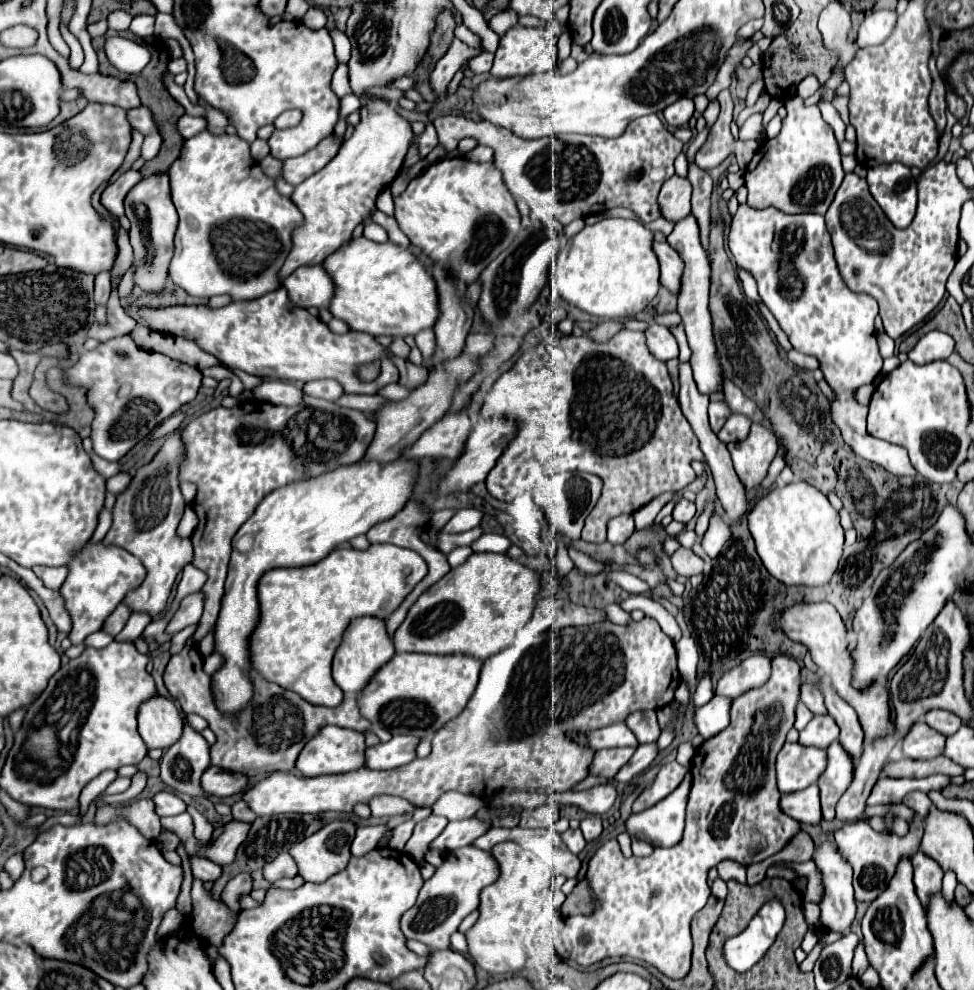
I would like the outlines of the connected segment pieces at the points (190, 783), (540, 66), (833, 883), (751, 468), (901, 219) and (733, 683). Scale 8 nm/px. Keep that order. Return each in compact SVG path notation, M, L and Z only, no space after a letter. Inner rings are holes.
M184 719L182 737L168 747L168 751L160 759L162 781L178 793L186 793L192 797L204 797L200 789L200 773L210 765L210 745L188 725Z
M512 27L508 29L498 45L492 75L494 77L514 77L514 75L530 75L530 73L546 73L554 71L558 63L558 37L550 35L544 27Z
M822 841L812 853L812 861L816 863L816 867L820 871L822 885L824 885L824 895L818 903L820 927L822 927L822 931L836 931L840 935L846 935L850 931L854 917L856 917L856 899L854 899L854 889L852 889L852 867L840 855L838 847L832 841Z
M752 425L752 431L744 441L728 443L728 451L742 485L754 487L766 477L768 467L778 453L778 441L776 435L766 427Z
M902 163L868 169L868 187L894 227L908 227L916 213L916 179Z
M756 653L748 659L744 659L734 669L728 669L720 675L716 683L716 695L722 697L738 697L740 693L746 693L748 689L762 685L770 677L768 657L762 653Z

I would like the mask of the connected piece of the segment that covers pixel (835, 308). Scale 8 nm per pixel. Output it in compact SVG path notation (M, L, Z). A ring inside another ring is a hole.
M740 205L730 223L728 247L730 247L730 253L734 255L736 265L750 271L752 277L756 279L760 299L772 311L778 325L786 333L788 341L792 343L792 347L804 355L812 355L818 359L820 371L824 373L826 383L832 387L836 395L834 401L830 403L830 419L840 429L844 443L850 445L850 449L858 457L884 467L892 475L916 475L916 469L912 469L908 461L908 453L904 453L904 449L900 449L898 445L874 439L872 435L866 433L868 407L856 401L856 391L858 387L872 383L882 369L882 357L878 353L876 335L874 335L874 317L878 315L878 303L874 297L866 293L850 291L846 283L842 281L836 261L834 261L832 241L830 241L830 233L826 229L824 217L818 213L788 215L772 207L754 211L754 209L748 209L748 205Z

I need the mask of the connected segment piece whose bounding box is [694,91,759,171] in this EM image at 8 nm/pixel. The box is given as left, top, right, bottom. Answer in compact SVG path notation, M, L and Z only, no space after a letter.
M724 91L724 93L720 93L718 101L720 101L718 121L712 125L706 143L696 153L694 163L700 169L707 171L716 165L720 165L726 157L734 154L739 160L740 169L746 170L755 155L754 153L759 148L758 144L752 140L739 141L732 137L732 133L730 133L730 121L732 119L728 119L728 117L732 117L732 97L728 91Z

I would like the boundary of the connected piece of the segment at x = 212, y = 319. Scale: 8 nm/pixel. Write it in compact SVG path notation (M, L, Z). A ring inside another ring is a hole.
M284 287L266 293L260 299L252 301L232 301L224 307L212 309L210 305L170 305L170 307L138 307L138 317L142 323L146 323L152 331L174 335L174 337L184 337L194 341L202 351L218 357L224 365L228 367L238 367L250 375L264 377L264 379L282 379L282 381L312 381L312 379L334 379L338 381L346 393L358 393L358 395L374 395L378 389L382 389L388 383L396 383L396 365L388 357L388 349L382 347L374 337L368 337L364 333L344 333L336 335L332 333L322 321L312 317L306 309L296 309L288 301L288 293ZM370 353L370 359L380 359L382 363L382 375L370 383L362 383L356 375L354 369L356 365L366 363L368 359L364 357Z

